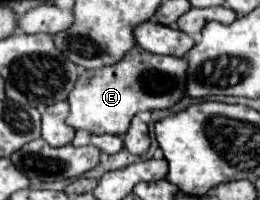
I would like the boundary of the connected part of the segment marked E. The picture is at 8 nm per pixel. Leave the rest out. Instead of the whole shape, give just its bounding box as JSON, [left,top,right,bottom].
[66,47,186,135]

